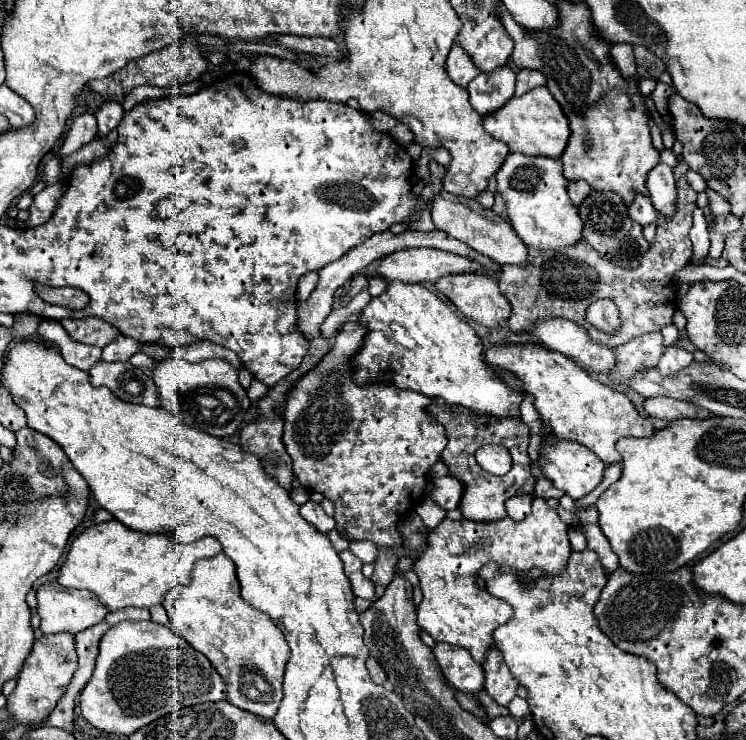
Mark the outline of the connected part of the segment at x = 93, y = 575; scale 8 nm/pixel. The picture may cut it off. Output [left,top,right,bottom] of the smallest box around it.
[59,520,223,612]

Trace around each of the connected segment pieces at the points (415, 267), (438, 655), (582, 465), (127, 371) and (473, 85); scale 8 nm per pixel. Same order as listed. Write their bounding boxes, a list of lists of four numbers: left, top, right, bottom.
[[377,248,487,282],[433,644,485,694],[541,440,607,500],[91,360,157,406],[469,66,515,114]]

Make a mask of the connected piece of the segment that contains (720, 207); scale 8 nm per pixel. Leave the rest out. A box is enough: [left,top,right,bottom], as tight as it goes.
[706,188,730,217]

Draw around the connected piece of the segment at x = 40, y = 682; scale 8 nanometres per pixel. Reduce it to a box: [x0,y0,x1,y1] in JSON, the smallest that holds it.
[7,634,77,724]

